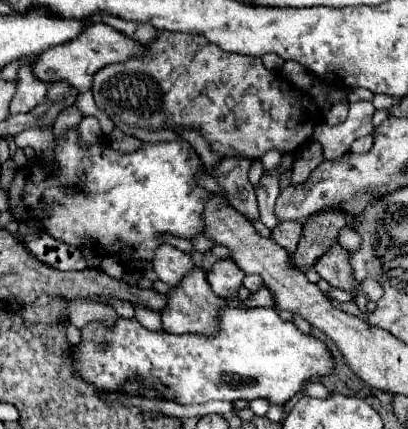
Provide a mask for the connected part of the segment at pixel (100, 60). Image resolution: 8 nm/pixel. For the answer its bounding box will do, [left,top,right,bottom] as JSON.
[32,21,144,135]

